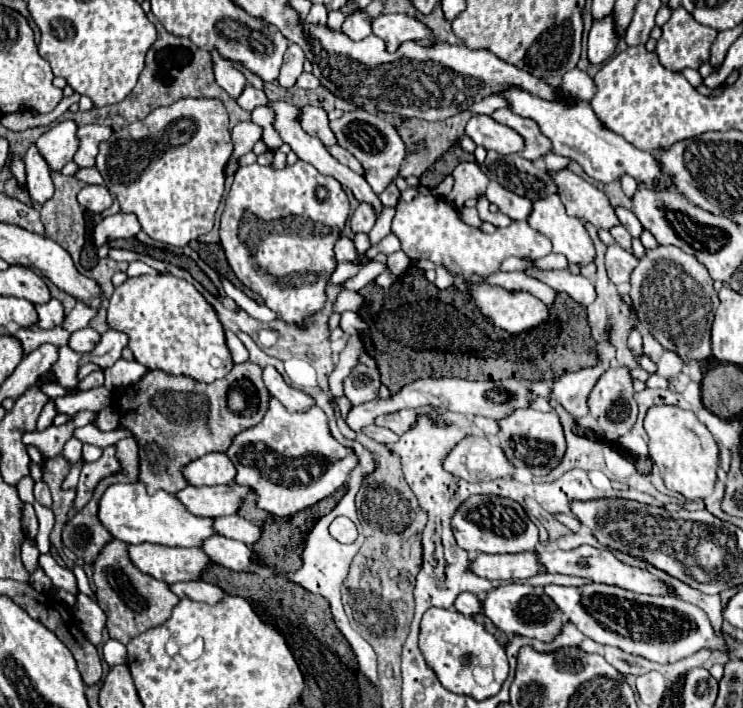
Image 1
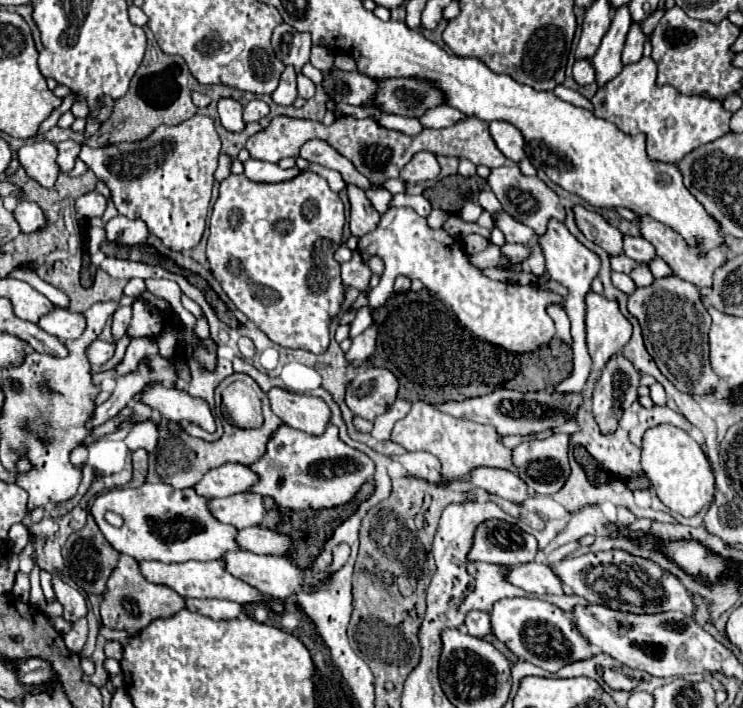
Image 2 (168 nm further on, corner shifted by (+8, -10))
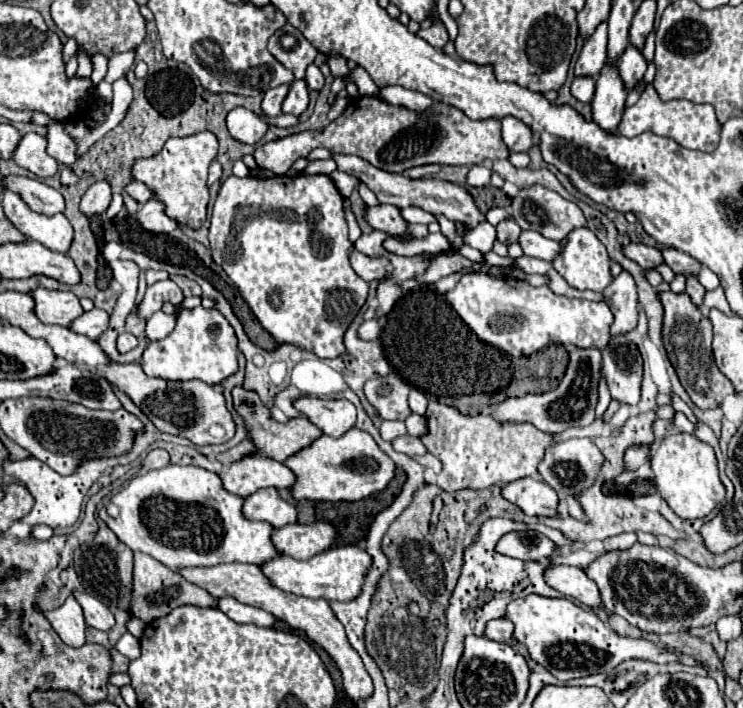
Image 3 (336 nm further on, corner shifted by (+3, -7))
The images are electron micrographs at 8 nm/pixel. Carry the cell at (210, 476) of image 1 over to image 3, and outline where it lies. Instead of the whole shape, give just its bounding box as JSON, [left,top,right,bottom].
[220,455,294,497]

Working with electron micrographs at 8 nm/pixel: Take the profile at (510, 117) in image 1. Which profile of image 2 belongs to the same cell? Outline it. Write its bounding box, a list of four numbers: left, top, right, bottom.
[489,122,525,162]

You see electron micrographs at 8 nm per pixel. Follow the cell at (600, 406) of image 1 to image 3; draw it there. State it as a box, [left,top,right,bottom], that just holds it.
[602,335,642,405]

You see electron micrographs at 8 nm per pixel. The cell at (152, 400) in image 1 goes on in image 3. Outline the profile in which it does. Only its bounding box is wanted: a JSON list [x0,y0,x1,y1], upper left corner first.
[232,385,322,461]

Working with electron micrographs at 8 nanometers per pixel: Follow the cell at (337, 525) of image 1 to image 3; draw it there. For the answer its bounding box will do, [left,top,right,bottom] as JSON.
[260,545,372,601]

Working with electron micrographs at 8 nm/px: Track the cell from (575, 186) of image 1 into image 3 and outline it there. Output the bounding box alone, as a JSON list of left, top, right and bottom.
[622,243,662,269]

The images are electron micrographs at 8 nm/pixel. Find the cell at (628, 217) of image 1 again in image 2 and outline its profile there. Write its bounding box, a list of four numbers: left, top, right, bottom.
[625,236,657,264]

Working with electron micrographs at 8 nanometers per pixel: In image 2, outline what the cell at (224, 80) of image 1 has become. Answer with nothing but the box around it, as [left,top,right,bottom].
[219,98,245,132]

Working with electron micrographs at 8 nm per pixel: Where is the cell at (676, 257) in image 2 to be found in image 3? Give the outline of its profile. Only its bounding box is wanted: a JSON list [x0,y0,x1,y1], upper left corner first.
[686,275,706,307]

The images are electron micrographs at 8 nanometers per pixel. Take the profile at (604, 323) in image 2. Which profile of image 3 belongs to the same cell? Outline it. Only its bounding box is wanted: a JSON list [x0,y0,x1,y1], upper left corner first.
[602,271,638,335]

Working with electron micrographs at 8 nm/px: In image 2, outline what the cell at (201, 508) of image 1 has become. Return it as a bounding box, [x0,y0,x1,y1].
[211,492,267,530]

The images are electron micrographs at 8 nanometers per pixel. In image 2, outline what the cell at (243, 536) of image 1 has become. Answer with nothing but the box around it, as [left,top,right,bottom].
[237,526,293,556]

